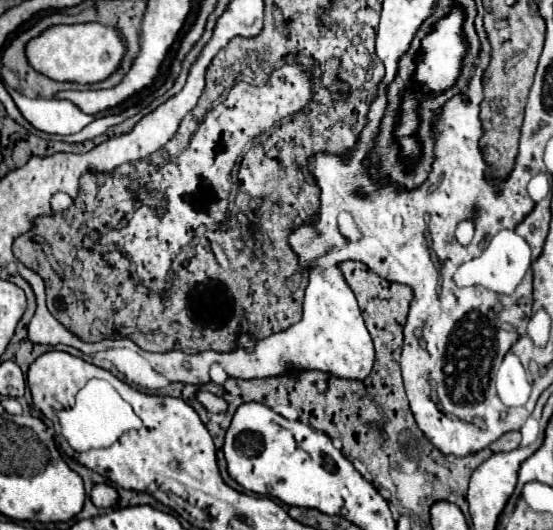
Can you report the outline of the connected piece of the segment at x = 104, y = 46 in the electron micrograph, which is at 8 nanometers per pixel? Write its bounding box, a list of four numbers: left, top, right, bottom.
[27,23,127,83]

